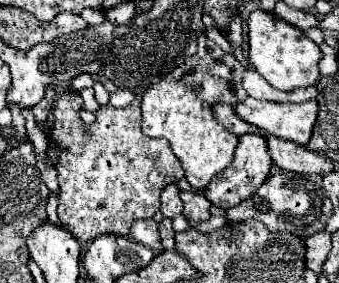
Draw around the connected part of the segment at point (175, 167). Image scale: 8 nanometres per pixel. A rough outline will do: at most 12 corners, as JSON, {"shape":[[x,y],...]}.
{"shape":[[53,105],[61,223],[129,235],[185,177],[141,109]]}

